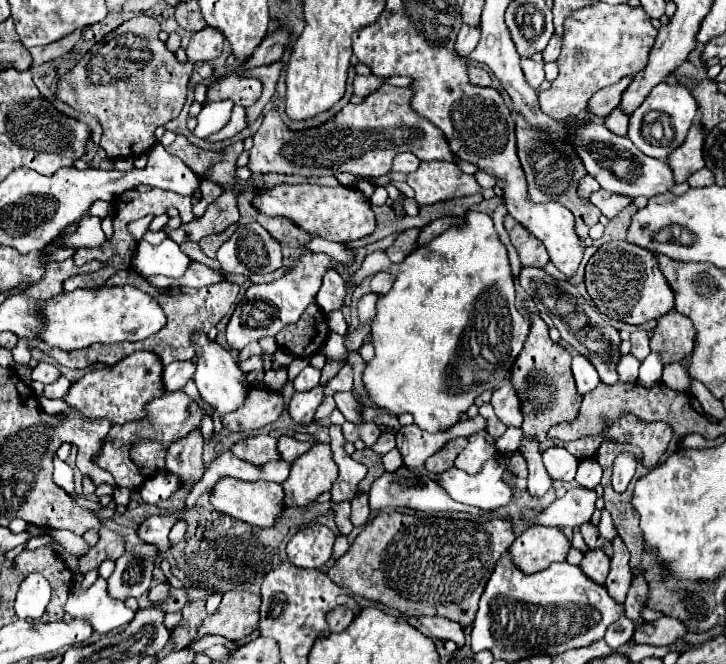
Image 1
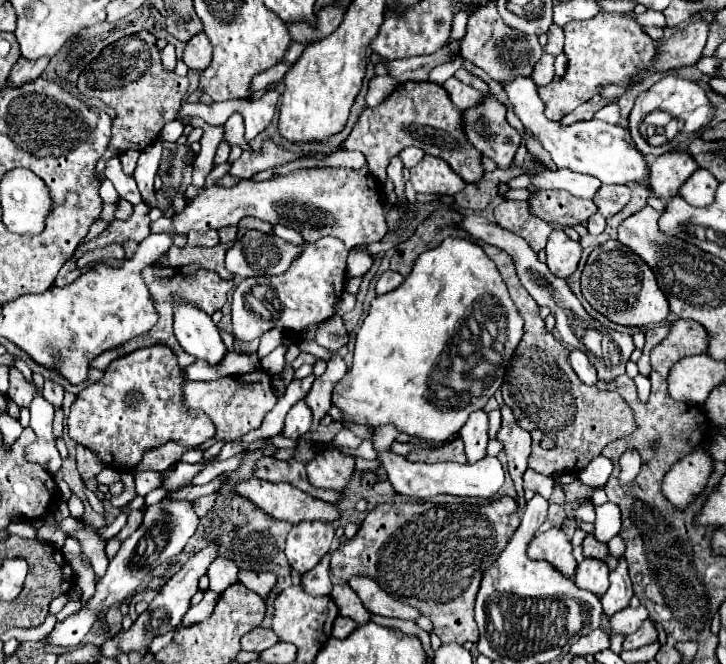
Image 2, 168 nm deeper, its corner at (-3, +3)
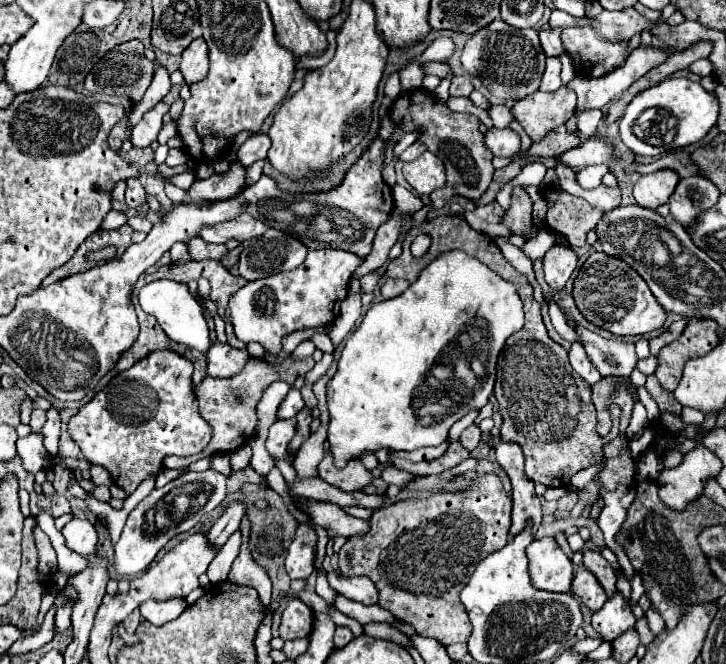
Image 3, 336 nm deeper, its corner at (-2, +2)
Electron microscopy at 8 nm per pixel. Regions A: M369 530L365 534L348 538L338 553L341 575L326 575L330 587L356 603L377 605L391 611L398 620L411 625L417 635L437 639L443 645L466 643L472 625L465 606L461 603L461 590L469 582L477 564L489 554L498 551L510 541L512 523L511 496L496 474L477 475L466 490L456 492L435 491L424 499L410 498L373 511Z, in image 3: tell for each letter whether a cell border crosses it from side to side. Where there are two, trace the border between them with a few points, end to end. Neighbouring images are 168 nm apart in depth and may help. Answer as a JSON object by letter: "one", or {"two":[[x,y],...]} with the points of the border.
{"A":{"two":[[341,575],[351,577],[365,575],[372,582],[381,603]]}}

